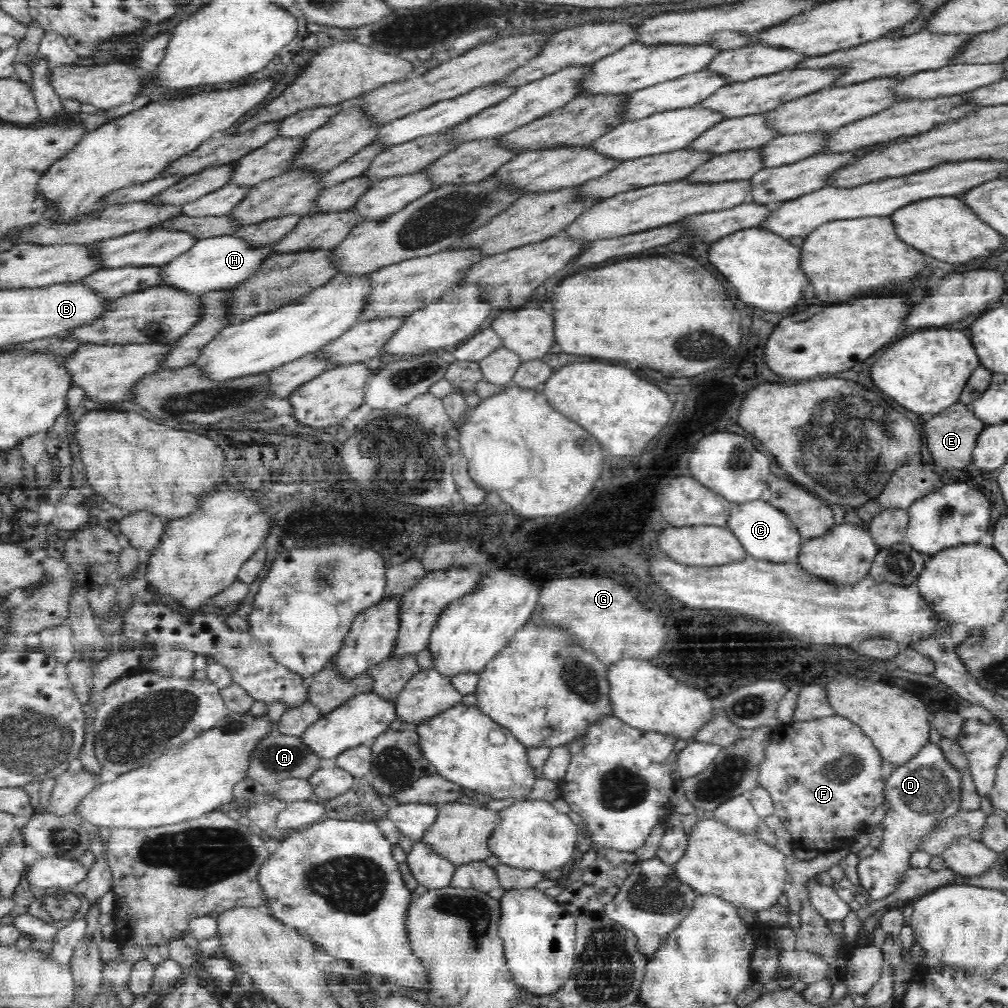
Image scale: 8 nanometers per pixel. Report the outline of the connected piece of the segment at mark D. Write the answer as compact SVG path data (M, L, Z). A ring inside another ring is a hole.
M934 742L922 744L920 750L906 762L894 765L890 776L884 780L882 792L884 818L882 838L878 847L862 862L857 872L861 887L868 891L869 900L886 901L894 897L906 874L914 870L910 856L932 837L950 818L962 810L963 770L953 766L942 747Z

